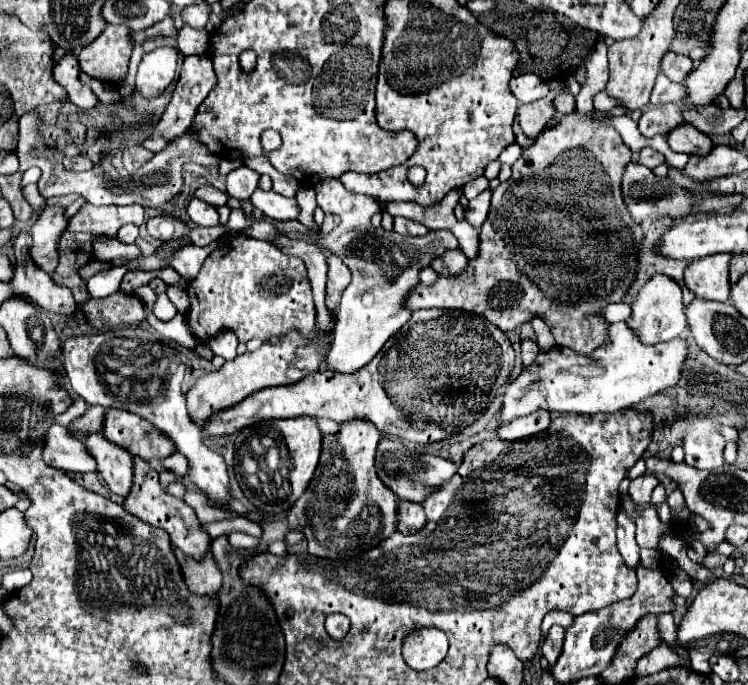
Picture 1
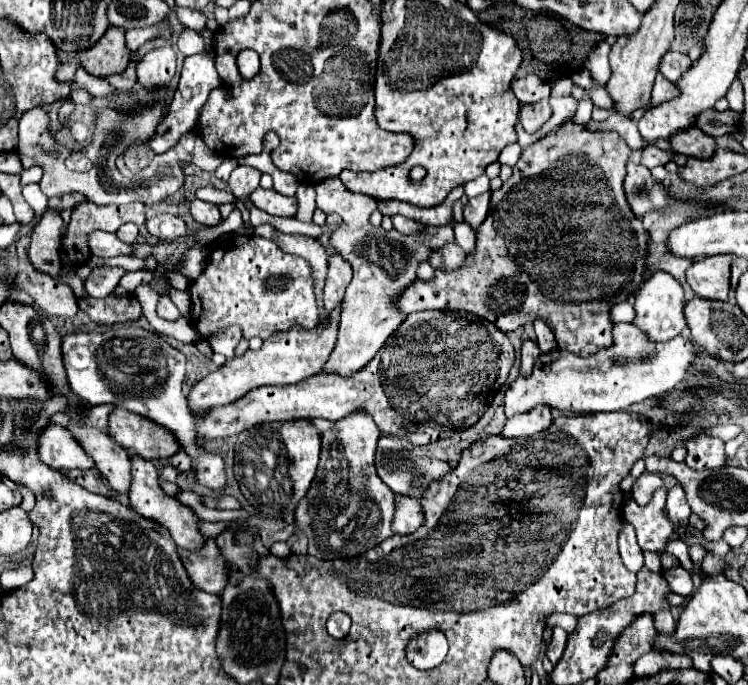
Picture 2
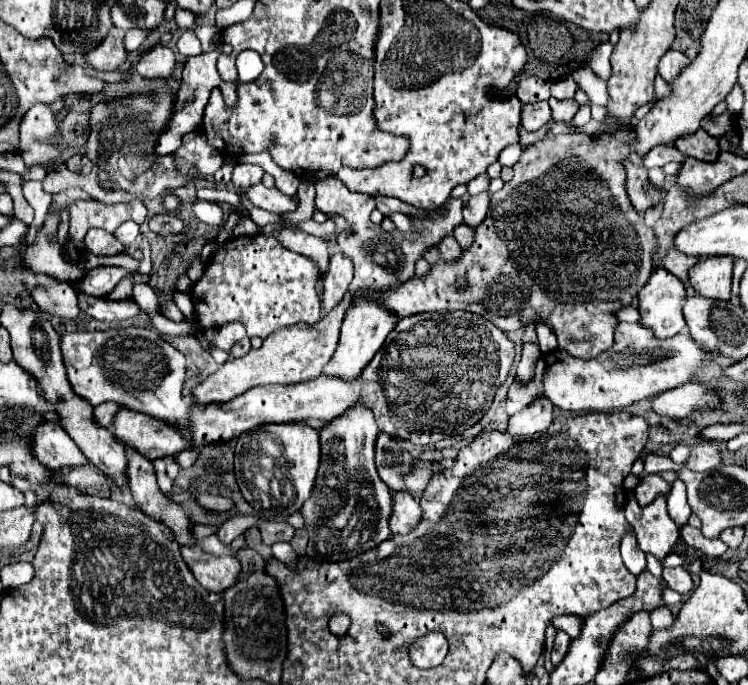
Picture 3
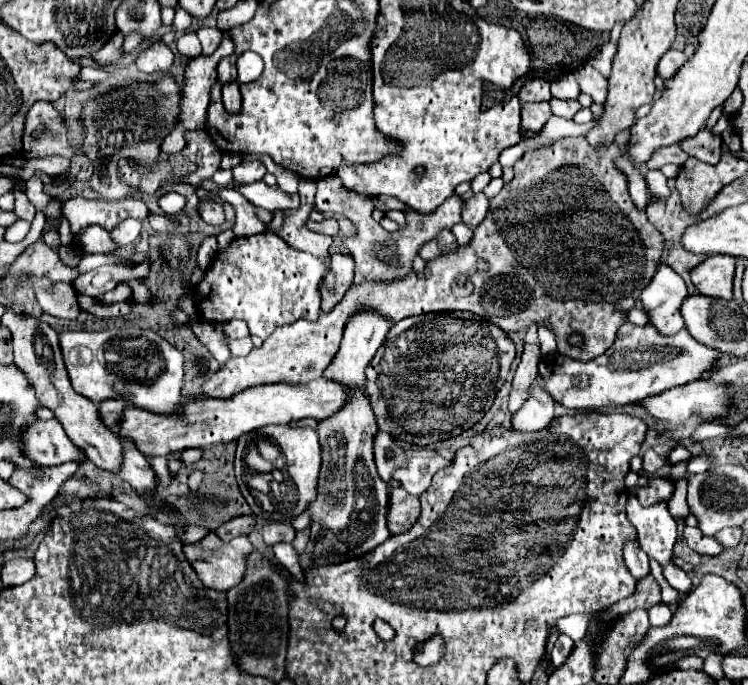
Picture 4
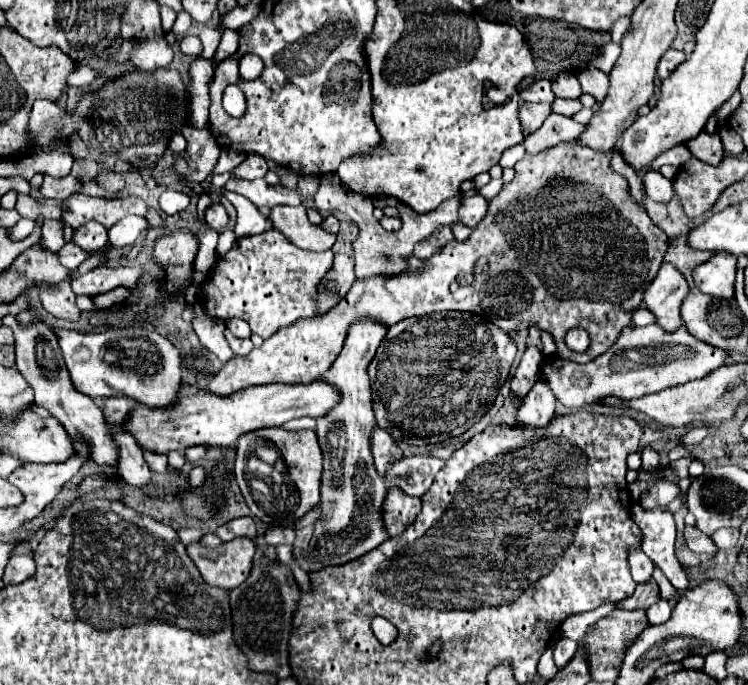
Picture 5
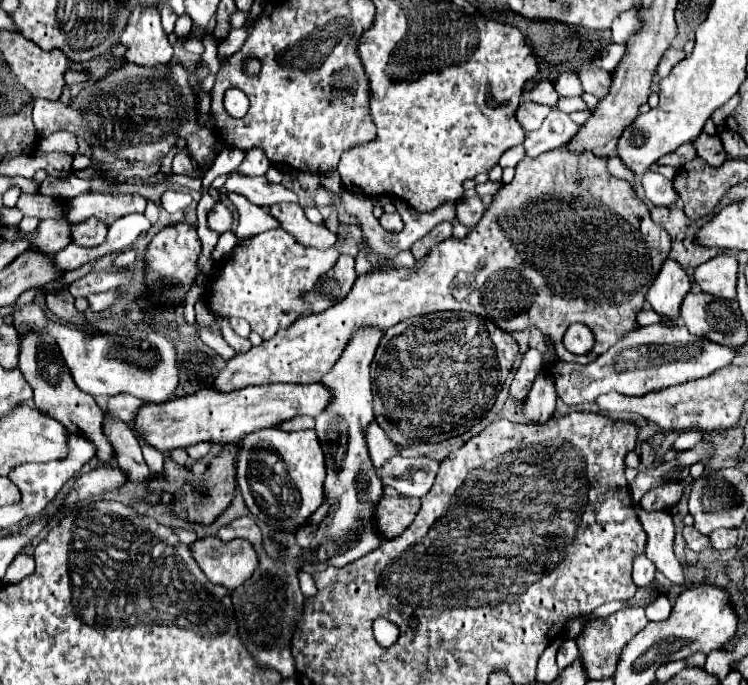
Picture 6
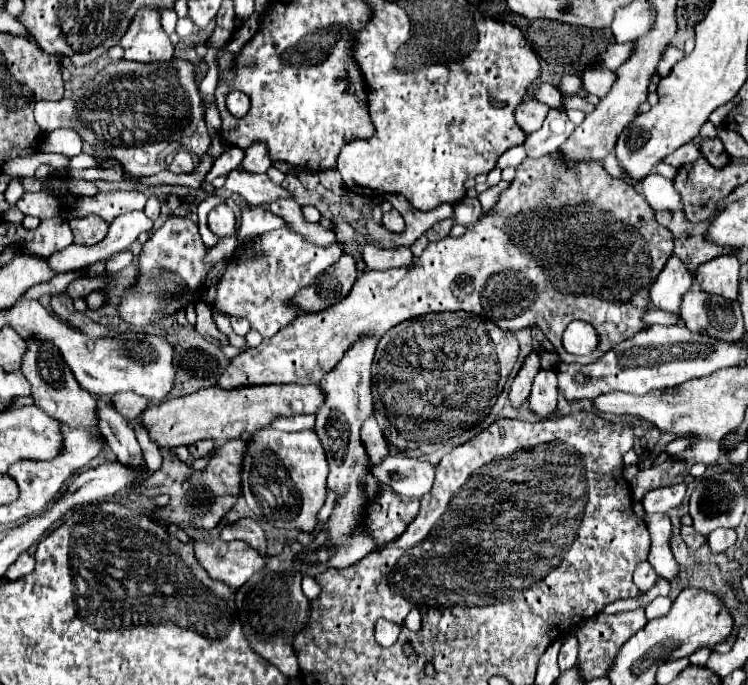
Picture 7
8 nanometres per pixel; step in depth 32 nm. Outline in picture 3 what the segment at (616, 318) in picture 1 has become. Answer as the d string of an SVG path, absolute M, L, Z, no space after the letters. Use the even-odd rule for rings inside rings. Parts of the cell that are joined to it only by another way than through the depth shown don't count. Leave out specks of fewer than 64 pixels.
M628 306L628 308L622 308L616 312L618 314L618 320L620 322L640 322L640 314L638 314L638 308L636 306Z

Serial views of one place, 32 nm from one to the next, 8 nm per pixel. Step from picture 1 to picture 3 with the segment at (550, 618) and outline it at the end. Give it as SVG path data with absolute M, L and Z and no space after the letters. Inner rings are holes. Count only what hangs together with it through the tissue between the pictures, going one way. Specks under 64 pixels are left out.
M562 616L562 618L556 618L552 624L554 628L558 630L564 630L570 638L578 638L582 634L582 622L584 616Z

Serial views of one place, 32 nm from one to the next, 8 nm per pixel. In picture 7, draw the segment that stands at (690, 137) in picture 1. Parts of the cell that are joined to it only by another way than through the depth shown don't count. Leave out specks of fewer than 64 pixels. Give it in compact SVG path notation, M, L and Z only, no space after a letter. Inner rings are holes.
M720 138L714 140L702 140L700 142L700 150L704 154L704 158L714 166L714 168L724 168L732 158L728 152L724 152L724 146L720 142Z

